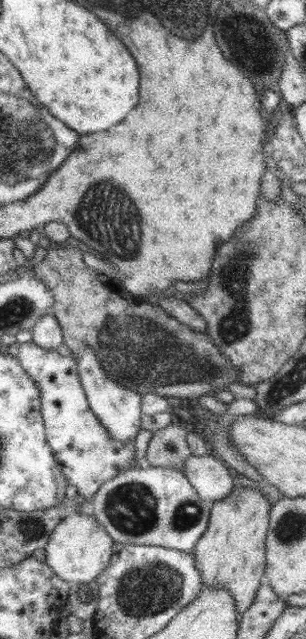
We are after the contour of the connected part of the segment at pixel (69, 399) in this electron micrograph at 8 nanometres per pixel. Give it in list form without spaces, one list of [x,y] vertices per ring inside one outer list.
[[[31,341],[20,343],[20,353],[17,360],[20,366],[24,368],[24,372],[32,378],[32,382],[36,384],[36,388],[38,388],[45,437],[47,438],[47,443],[51,446],[56,464],[59,466],[60,472],[65,476],[66,482],[76,488],[80,498],[91,502],[104,482],[112,480],[114,476],[120,474],[122,471],[139,467],[134,466],[133,461],[135,455],[135,439],[122,442],[121,440],[112,438],[108,431],[100,425],[100,421],[98,421],[96,415],[90,410],[86,393],[84,393],[84,388],[80,383],[80,379],[78,379],[76,358],[73,356],[60,356],[58,351],[42,349],[34,341]]]

